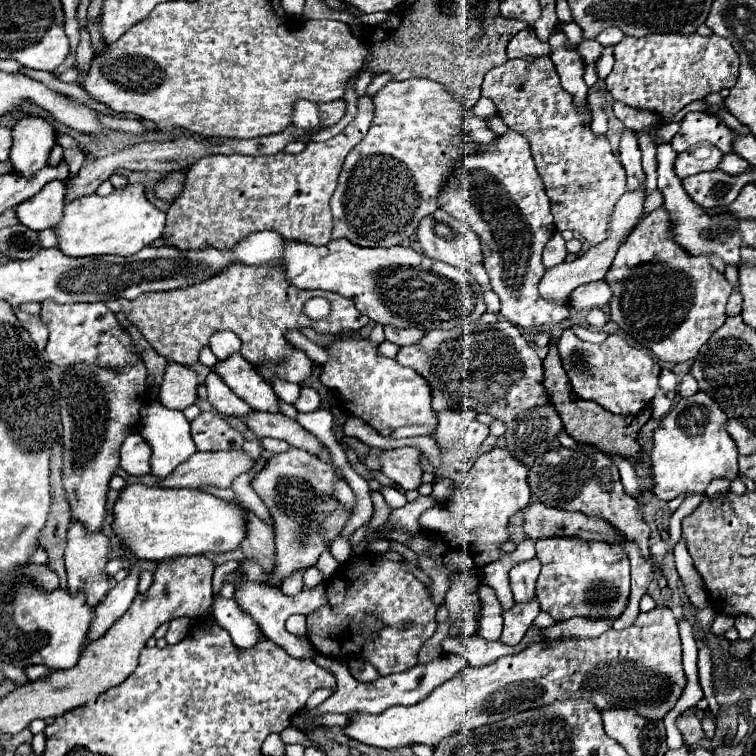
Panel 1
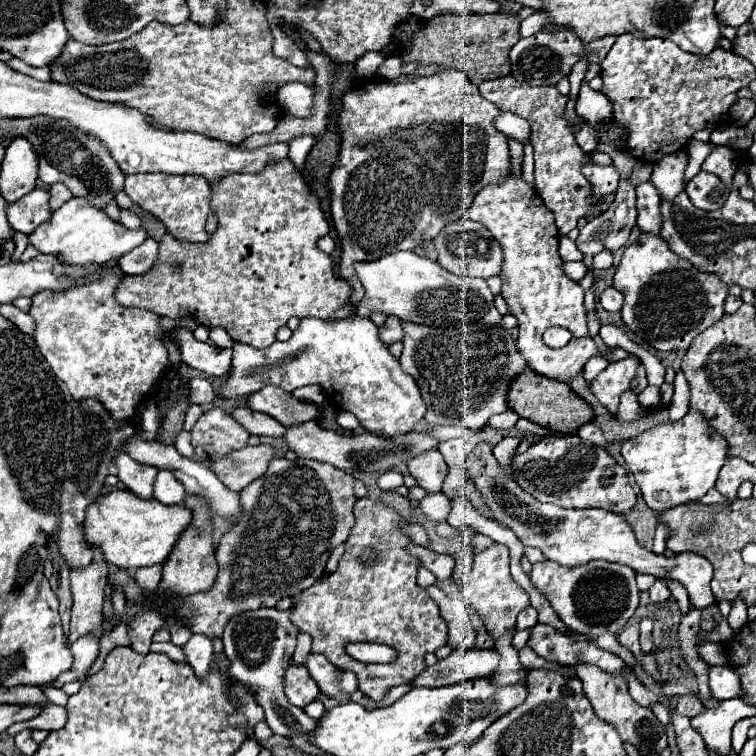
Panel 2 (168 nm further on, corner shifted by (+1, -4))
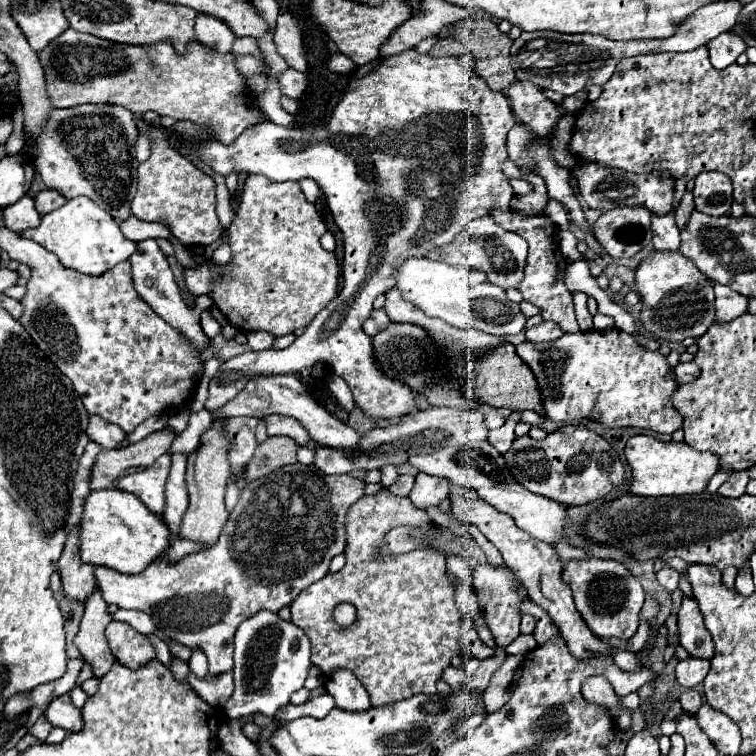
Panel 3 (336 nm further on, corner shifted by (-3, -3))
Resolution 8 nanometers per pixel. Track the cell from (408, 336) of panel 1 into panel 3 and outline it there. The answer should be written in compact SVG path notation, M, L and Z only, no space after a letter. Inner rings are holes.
M373 309L371 317L367 319L367 323L363 323L363 329L367 331L367 335L377 335L379 331L385 331L393 321L387 317L385 309Z

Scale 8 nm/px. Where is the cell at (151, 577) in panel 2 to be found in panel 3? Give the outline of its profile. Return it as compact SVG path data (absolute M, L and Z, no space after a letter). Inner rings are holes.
M177 539L177 541L173 541L173 543L169 545L169 549L165 551L163 559L167 559L169 563L175 563L175 561L179 561L181 557L187 557L187 555L193 553L193 551L201 551L201 547L199 547L197 543L193 543L193 541Z

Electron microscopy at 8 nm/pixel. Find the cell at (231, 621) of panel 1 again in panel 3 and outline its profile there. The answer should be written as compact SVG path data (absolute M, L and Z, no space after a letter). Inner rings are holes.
M259 611L251 619L245 619L235 633L235 691L225 703L227 715L237 719L241 715L263 713L269 719L277 719L277 713L291 703L291 695L305 683L307 667L311 665L309 653L307 635L293 621L283 621L271 611Z

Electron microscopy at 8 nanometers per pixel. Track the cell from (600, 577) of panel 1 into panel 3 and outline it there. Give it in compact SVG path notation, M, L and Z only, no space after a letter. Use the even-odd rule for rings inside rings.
M573 559L565 563L561 579L571 587L577 611L597 637L633 637L639 625L639 611L643 607L645 593L639 579L623 563L611 559Z

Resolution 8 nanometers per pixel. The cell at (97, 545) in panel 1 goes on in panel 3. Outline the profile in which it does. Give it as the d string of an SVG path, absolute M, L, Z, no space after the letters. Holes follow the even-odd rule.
M95 589L83 601L83 605L85 611L79 625L79 633L75 637L75 645L81 651L83 659L91 663L95 677L101 677L115 663L115 657L111 655L111 647L105 639L105 629L113 621L113 617L107 611L107 603L99 589Z

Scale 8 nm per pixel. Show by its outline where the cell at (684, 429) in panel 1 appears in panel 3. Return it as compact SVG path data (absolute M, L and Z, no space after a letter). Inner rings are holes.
M635 435L625 445L625 457L629 461L633 483L631 493L641 497L665 497L665 495L693 495L703 493L711 477L719 471L719 457L713 453L701 453L689 447L685 441L659 441L651 435Z

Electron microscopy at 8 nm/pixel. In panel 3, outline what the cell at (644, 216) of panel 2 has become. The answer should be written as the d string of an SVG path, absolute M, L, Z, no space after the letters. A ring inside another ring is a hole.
M651 215L651 231L653 231L653 247L659 251L677 251L679 249L679 227L675 223L675 215Z

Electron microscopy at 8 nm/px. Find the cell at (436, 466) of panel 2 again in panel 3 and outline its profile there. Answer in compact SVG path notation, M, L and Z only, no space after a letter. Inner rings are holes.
M419 473L415 477L415 485L413 485L409 499L415 503L415 507L427 509L427 507L439 505L443 499L447 499L447 495L449 495L449 481L447 479Z

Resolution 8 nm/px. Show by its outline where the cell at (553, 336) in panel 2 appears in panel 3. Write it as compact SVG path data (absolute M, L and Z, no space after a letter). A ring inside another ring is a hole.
M543 321L543 323L539 323L539 325L525 331L525 337L533 343L553 341L553 339L559 339L561 335L563 335L563 329L557 323L551 323L551 321Z

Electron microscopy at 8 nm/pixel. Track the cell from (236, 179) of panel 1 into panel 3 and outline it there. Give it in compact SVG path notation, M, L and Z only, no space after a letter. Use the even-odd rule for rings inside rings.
M249 175L239 197L239 207L229 225L231 261L227 265L211 261L199 265L197 269L185 271L183 277L187 289L193 295L207 295L227 317L227 321L241 333L267 331L273 337L293 333L295 329L307 327L311 319L337 297L339 265L335 253L329 253L319 245L319 237L325 231L327 227L323 219L319 217L315 205L305 199L297 181L273 183L267 177Z

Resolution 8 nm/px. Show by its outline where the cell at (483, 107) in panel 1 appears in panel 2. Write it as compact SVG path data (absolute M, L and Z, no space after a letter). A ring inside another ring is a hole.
M501 112L499 118L495 120L495 124L507 138L513 138L513 140L517 140L521 144L529 142L529 138L531 138L529 122L525 118L519 118L519 116L511 114L511 112Z

